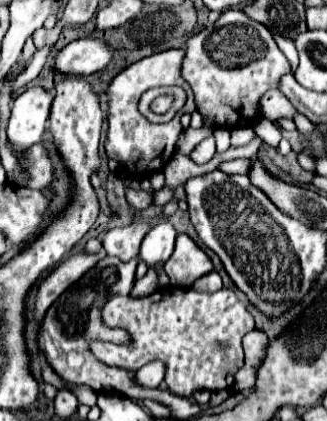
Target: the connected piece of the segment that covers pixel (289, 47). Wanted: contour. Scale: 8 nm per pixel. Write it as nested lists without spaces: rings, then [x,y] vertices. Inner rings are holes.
[[[275,35],[275,41],[279,45],[279,49],[287,55],[289,63],[291,63],[291,69],[295,71],[297,69],[297,63],[299,63],[299,55],[297,55],[297,49],[295,49],[295,43],[291,39],[285,39],[281,35]]]

